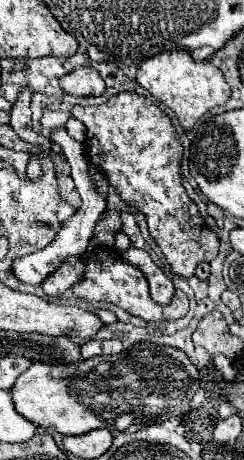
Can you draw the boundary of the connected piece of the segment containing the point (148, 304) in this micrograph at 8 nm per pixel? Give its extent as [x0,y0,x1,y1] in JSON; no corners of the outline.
[72,248,188,322]

